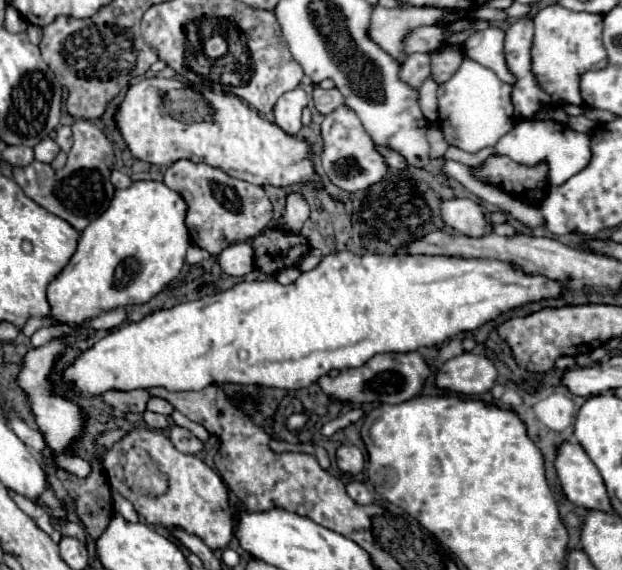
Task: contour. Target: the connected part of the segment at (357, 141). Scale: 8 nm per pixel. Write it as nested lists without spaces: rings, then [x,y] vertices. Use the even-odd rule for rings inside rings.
[[[339,107],[333,113],[325,115],[321,123],[321,137],[323,137],[323,153],[321,165],[327,179],[347,193],[357,193],[373,183],[379,183],[387,175],[387,161],[375,149],[373,139],[363,129],[359,117],[349,107]]]

